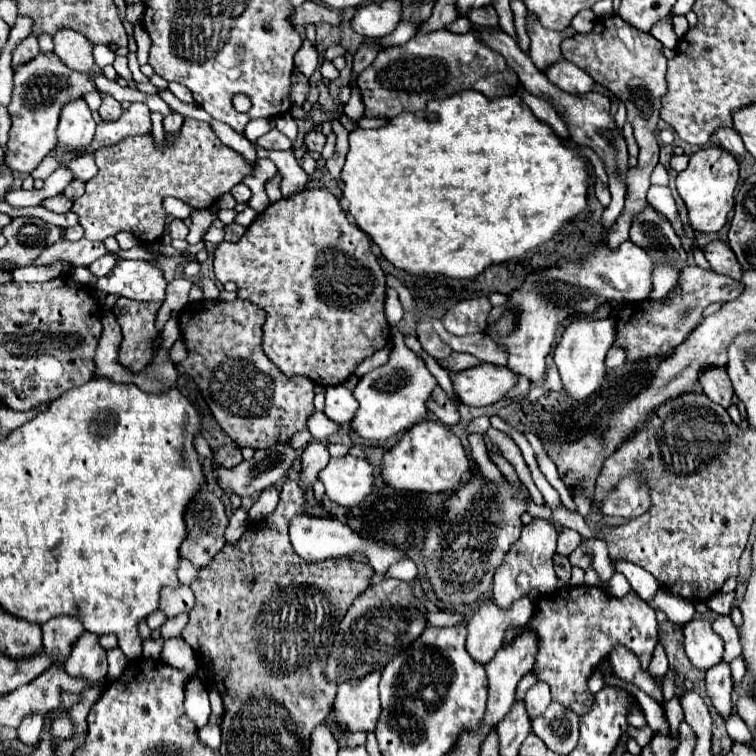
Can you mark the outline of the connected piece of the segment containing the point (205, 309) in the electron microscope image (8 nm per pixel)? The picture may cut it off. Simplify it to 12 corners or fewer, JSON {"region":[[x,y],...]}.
{"region":[[249,301],[179,311],[191,377],[239,445],[287,443],[315,383],[263,353]]}

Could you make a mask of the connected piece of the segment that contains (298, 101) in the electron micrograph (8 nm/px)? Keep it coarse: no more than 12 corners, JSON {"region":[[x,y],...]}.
{"region":[[293,71],[293,105],[303,105],[309,93],[309,81]]}

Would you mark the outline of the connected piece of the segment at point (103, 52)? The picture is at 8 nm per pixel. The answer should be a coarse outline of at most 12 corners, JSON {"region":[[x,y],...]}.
{"region":[[105,45],[95,47],[93,57],[99,67],[113,63],[115,53]]}

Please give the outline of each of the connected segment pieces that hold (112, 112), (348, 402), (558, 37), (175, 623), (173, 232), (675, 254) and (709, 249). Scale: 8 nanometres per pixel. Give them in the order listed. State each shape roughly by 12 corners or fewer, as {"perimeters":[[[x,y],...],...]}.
{"perimeters":[[[103,93],[99,115],[105,121],[119,119],[121,103]],[[343,385],[327,387],[325,415],[347,425],[357,403]],[[533,17],[529,57],[539,71],[563,59],[563,31],[545,29]],[[187,613],[167,619],[161,627],[161,637],[181,637],[187,625]],[[181,219],[169,223],[171,239],[185,239],[189,229]],[[645,207],[631,241],[655,261],[649,299],[667,301],[687,267],[671,223]],[[711,241],[703,255],[711,269],[731,279],[741,277],[741,265],[723,241]]]}

